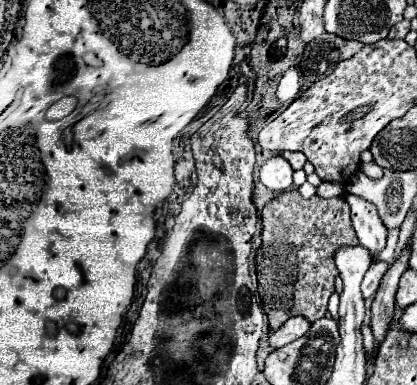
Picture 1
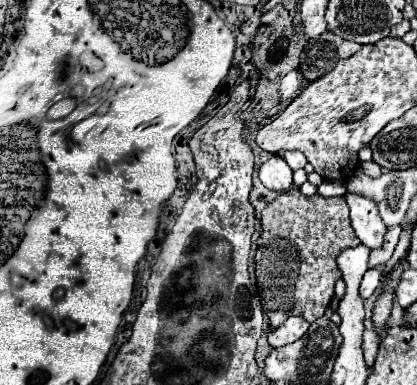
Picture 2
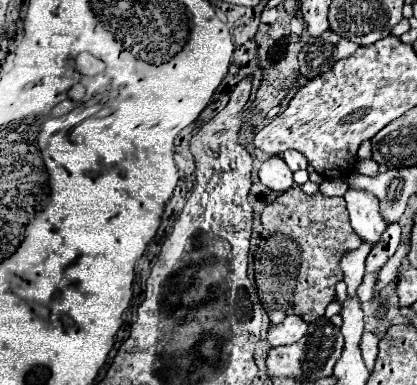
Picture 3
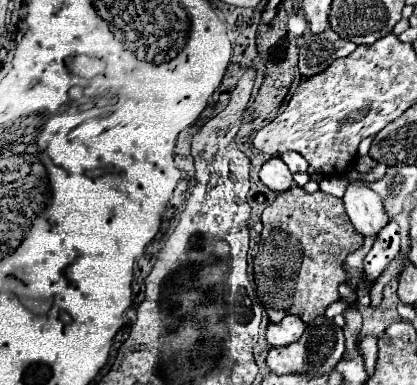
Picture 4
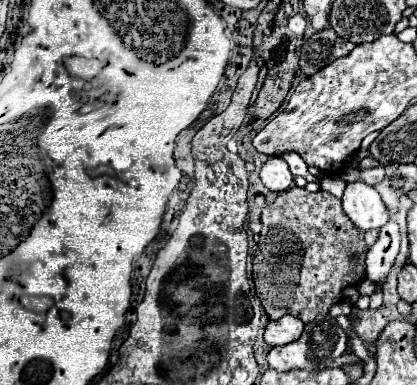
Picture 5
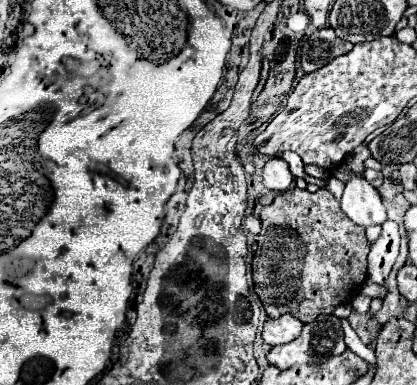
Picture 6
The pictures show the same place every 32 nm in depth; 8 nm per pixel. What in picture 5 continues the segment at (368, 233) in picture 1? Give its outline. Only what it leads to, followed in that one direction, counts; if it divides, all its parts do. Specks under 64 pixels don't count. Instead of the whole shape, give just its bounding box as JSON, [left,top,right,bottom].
[342,180,388,232]

